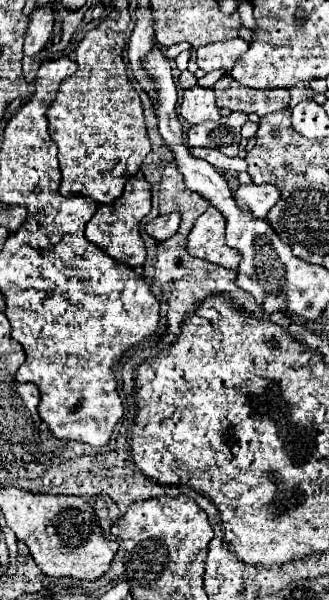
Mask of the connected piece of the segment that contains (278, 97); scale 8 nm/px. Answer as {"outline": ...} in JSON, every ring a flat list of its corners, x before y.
{"outline":[[224,75,214,85,216,93,216,105,220,109,230,111,242,111,242,113,256,113,260,117,286,109,290,103,288,89,272,89,272,91,260,91,260,89,248,89,238,85,230,75]]}

